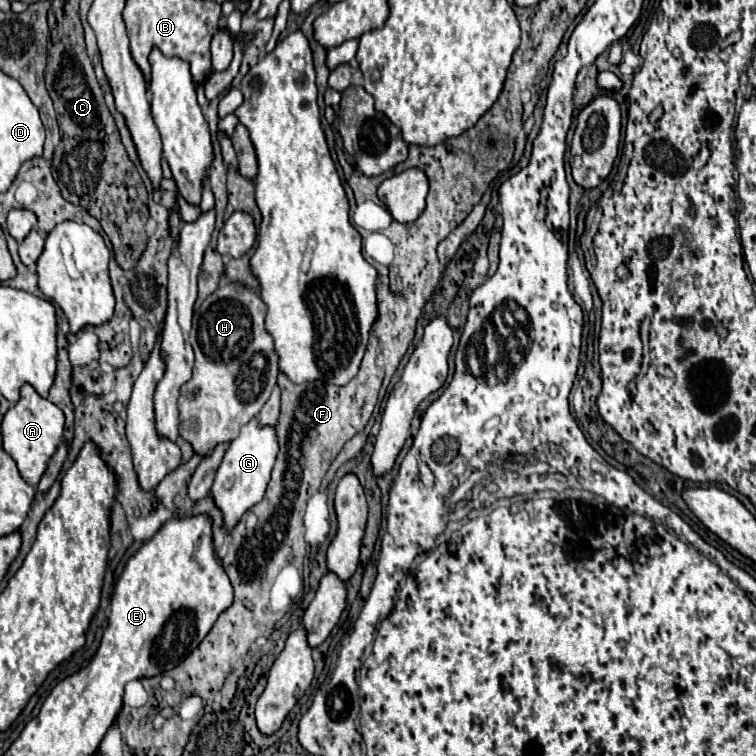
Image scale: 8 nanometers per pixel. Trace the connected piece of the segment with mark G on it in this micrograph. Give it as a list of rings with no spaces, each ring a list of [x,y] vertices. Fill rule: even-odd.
[[[254,418],[246,426],[242,426],[240,436],[230,444],[226,450],[226,456],[222,464],[218,466],[214,484],[212,484],[212,498],[214,504],[220,508],[222,518],[224,518],[224,528],[232,530],[240,518],[262,500],[266,486],[270,482],[270,470],[274,466],[278,454],[278,440],[276,440],[276,430],[274,428],[264,428],[260,422]]]

